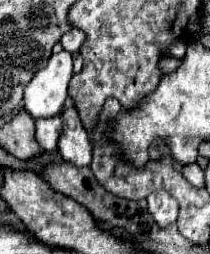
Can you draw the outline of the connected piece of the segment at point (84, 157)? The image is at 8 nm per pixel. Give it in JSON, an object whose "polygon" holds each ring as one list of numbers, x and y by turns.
{"polygon":[[66,108,62,112,64,128,58,140,60,156,76,166,88,166,92,162,92,142,84,130,76,108]]}

